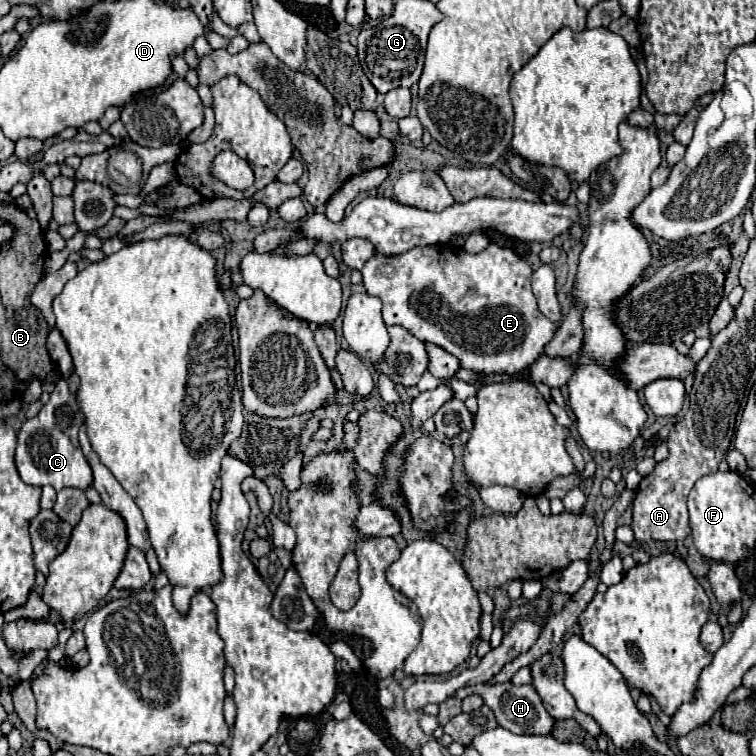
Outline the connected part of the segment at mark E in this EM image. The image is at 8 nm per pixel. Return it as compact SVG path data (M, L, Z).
M495 243L475 255L459 247L455 251L449 245L411 249L409 253L393 257L375 253L361 269L365 291L373 297L379 297L383 303L385 325L405 327L417 339L435 343L455 355L463 369L479 373L519 373L535 363L541 355L541 349L553 339L555 327L547 317L541 317L537 299L529 289L531 273L531 267L519 255Z

